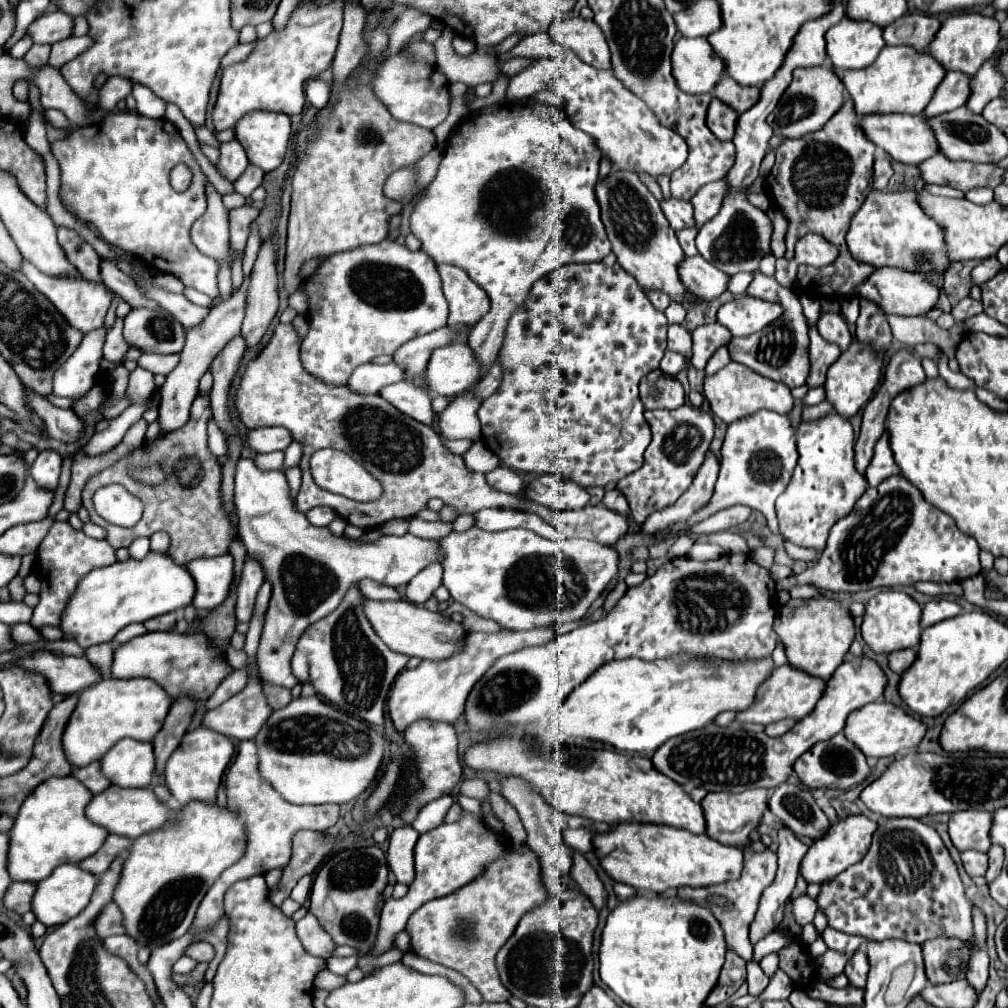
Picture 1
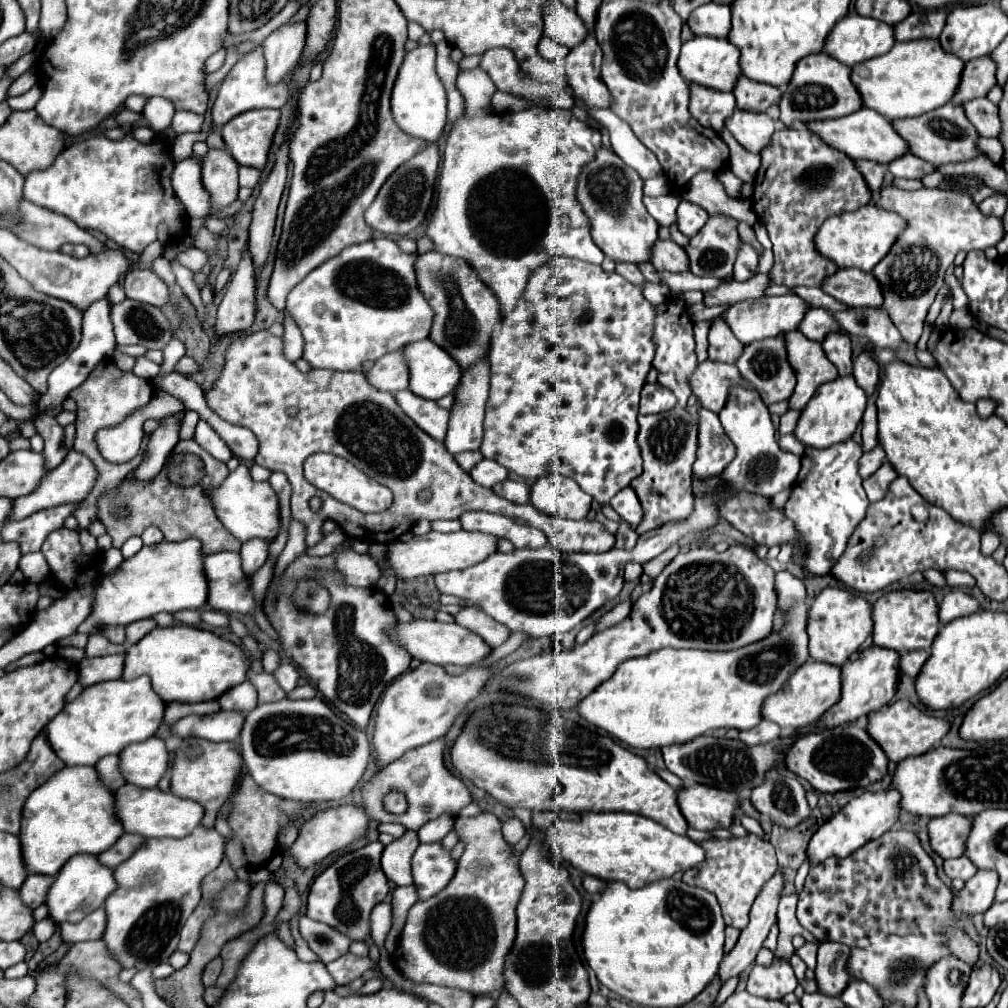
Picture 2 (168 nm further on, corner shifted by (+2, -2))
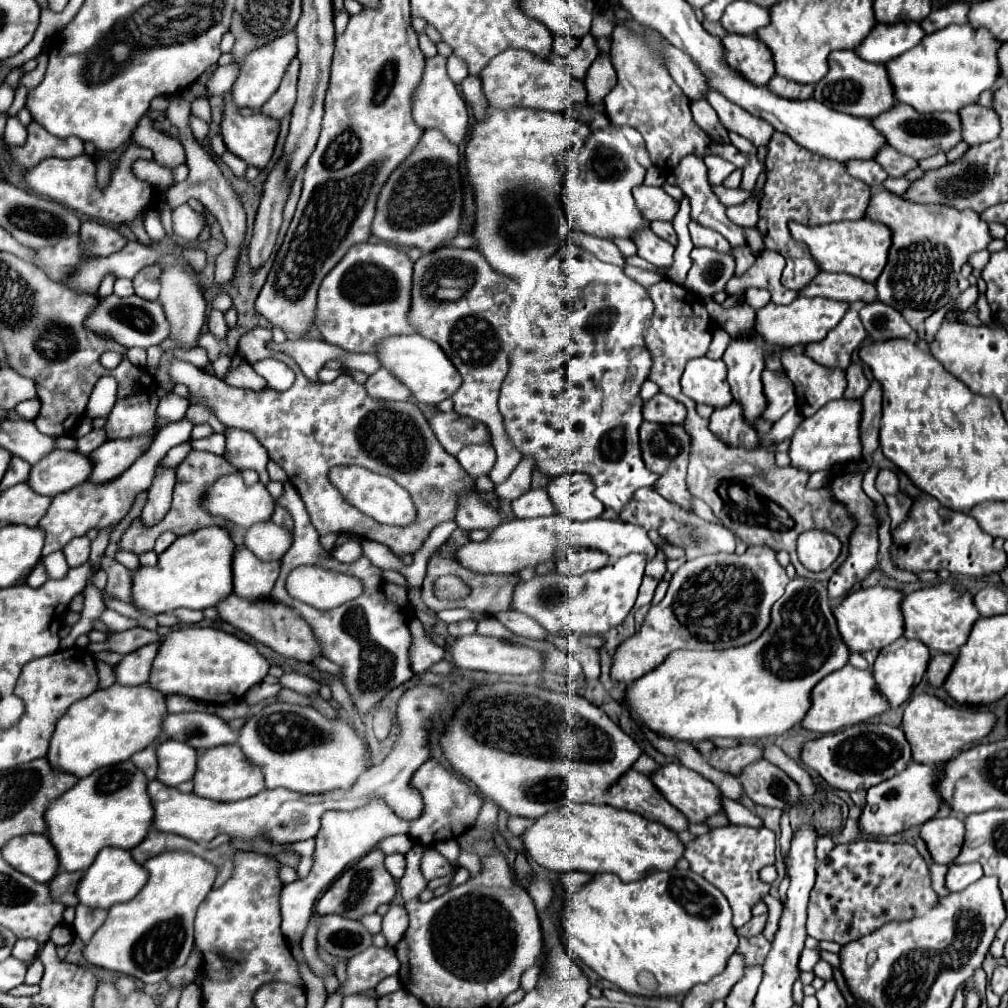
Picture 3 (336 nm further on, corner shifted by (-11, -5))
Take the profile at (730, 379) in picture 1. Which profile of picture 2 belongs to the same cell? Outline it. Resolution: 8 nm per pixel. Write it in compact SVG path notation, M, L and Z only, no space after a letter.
M702 362L690 376L690 386L696 398L700 400L702 408L710 412L720 412L726 406L730 396L730 386L742 386L756 390L752 384L742 380L742 374L734 364L720 364L720 362Z

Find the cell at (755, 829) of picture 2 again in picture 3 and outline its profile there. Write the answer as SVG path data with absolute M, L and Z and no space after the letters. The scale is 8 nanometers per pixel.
M723 794L721 798L726 815L732 824L755 828L762 826L761 819L752 814L747 808L743 807L743 805L726 798Z

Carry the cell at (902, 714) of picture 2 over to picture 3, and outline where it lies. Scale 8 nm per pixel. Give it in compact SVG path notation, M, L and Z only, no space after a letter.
M927 693L915 695L909 701L905 715L903 715L903 731L905 731L907 741L913 747L913 761L927 763L927 765L939 765L939 767L943 767L949 759L953 759L965 747L987 737L993 731L995 723L997 723L997 715L993 713L961 711L937 699L935 695L927 695Z

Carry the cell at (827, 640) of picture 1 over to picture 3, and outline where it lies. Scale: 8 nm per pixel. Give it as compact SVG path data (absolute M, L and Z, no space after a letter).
M867 587L853 591L847 595L843 603L835 607L835 617L839 631L851 651L869 651L869 649L881 649L891 645L895 639L899 639L905 631L905 619L901 613L901 601L905 593L893 587Z

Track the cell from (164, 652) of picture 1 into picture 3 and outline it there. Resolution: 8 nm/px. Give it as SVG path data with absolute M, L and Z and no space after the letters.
M185 627L171 631L159 647L153 661L149 687L163 695L187 695L205 703L229 703L243 699L243 695L269 671L269 661L257 651L255 645L213 627Z

